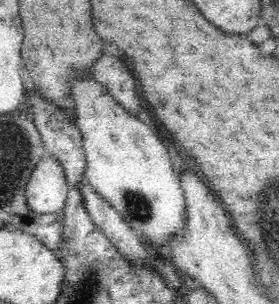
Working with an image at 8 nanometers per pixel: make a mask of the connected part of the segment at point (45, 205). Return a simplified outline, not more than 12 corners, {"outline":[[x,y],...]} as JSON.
{"outline":[[45,153],[28,179],[29,208],[52,215],[68,185],[57,158]]}

